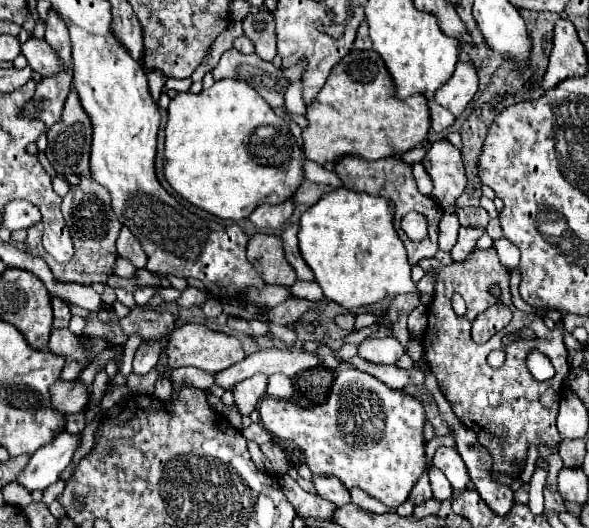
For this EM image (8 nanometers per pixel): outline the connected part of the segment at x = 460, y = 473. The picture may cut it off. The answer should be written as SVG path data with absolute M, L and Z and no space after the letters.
M446 446L438 448L436 456L434 456L434 466L446 474L446 478L454 490L464 490L468 486L468 482L470 482L468 470L466 470L462 458L458 456L456 448L446 448Z

